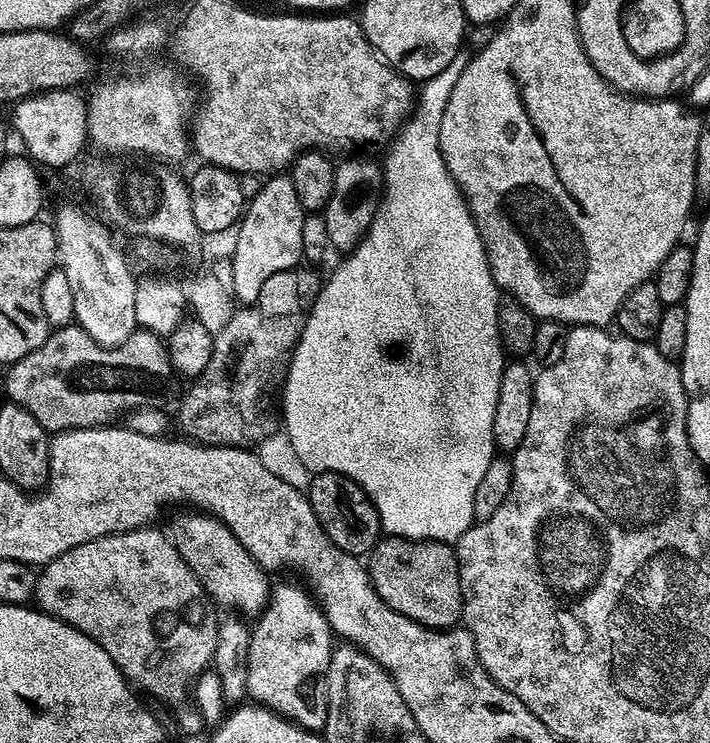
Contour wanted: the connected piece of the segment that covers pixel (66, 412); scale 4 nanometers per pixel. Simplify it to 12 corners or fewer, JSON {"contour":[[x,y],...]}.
{"contour":[[55,329],[7,369],[7,399],[50,434],[152,404],[165,341],[104,348]]}

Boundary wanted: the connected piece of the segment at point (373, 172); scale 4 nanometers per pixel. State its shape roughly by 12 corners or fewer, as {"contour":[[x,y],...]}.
{"contour":[[364,156],[339,161],[322,210],[328,243],[360,245],[380,212],[384,170]]}

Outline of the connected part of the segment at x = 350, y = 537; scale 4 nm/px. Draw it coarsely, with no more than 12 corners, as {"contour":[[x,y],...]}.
{"contour":[[317,472],[306,495],[346,554],[382,539],[378,510],[350,478]]}

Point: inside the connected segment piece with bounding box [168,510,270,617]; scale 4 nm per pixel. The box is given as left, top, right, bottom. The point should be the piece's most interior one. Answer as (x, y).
(230, 574)

